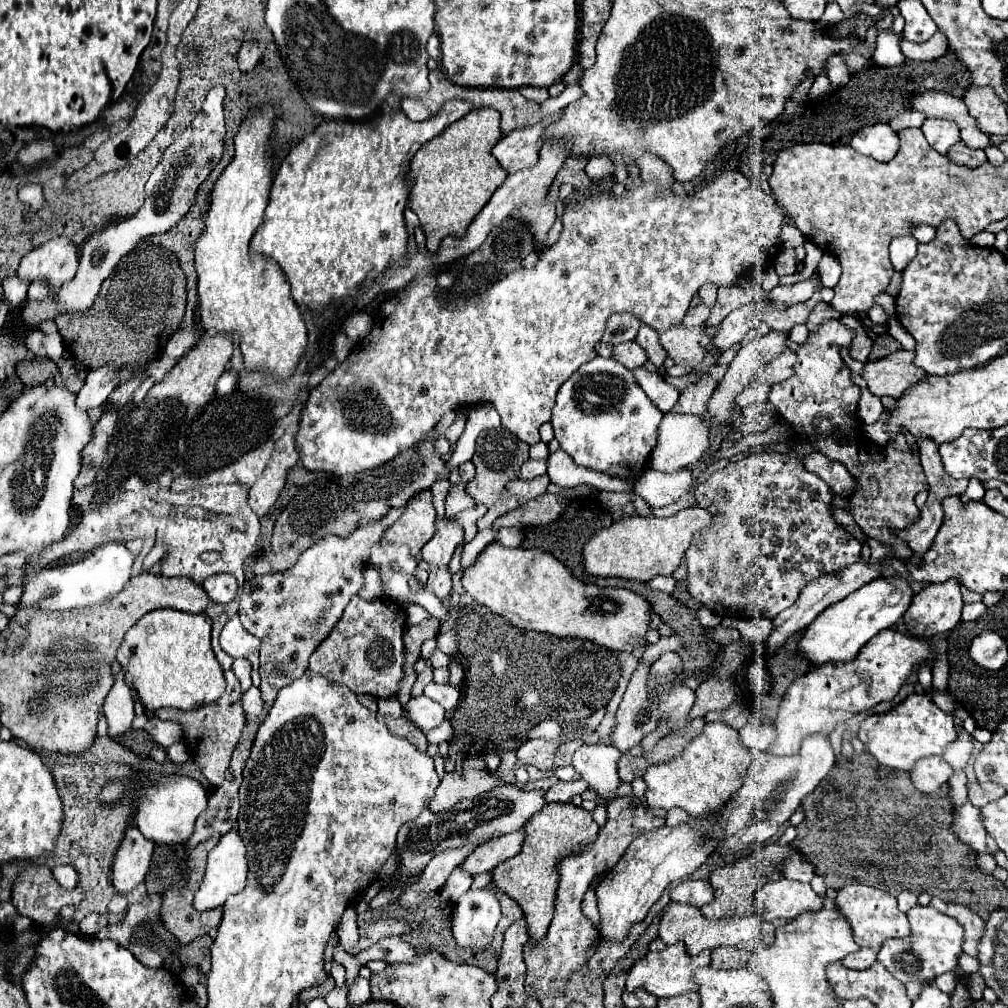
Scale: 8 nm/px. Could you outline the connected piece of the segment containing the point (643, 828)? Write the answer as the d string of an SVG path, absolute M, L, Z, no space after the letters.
M621 796L613 798L607 804L607 824L599 830L599 836L591 848L585 848L579 854L571 854L559 862L559 890L555 900L555 916L551 920L549 932L541 944L525 944L525 964L527 964L527 990L535 994L535 998L543 998L549 994L561 994L565 988L565 980L579 970L597 950L601 936L591 920L587 920L581 912L581 900L585 890L593 884L593 878L599 878L611 870L617 860L623 856L631 840L641 836L643 832L649 832L653 828L659 828L665 824L665 818L653 816L639 798L635 796Z

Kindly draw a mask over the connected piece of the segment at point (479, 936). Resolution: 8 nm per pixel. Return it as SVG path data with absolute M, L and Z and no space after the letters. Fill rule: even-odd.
M491 888L465 892L453 912L453 936L461 948L483 950L501 918L501 906Z

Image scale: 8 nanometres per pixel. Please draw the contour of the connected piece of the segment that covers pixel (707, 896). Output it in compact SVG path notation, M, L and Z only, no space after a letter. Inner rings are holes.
M685 880L679 882L671 892L669 892L673 902L685 902L701 908L703 904L713 900L713 888L707 880Z

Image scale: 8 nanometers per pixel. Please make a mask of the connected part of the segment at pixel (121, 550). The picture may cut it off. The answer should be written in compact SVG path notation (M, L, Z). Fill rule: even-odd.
M109 542L95 550L91 550L83 560L61 566L61 568L43 568L43 582L63 582L63 598L51 598L51 606L63 606L63 610L83 608L89 604L105 602L107 598L115 596L129 580L133 568L135 554L131 554L125 544Z

